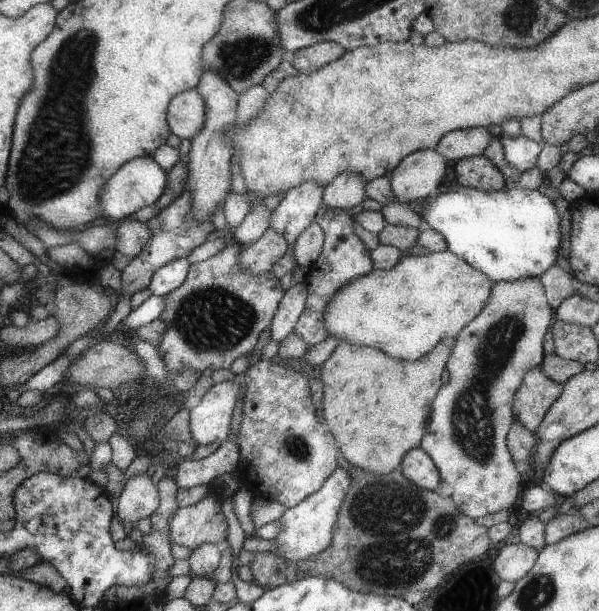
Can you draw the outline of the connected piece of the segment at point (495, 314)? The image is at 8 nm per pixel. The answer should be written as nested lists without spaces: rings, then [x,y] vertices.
[[[539,277],[521,278],[521,280],[513,282],[497,281],[492,282],[492,294],[488,298],[487,304],[481,309],[481,312],[477,314],[475,318],[472,318],[472,320],[453,337],[456,342],[452,346],[448,365],[445,366],[446,383],[445,386],[441,386],[441,390],[437,393],[437,396],[433,398],[433,408],[431,408],[431,412],[427,418],[427,426],[425,426],[426,432],[421,437],[419,447],[436,463],[437,470],[440,470],[441,481],[445,482],[451,489],[450,497],[452,501],[456,503],[457,510],[460,510],[460,513],[464,514],[467,518],[475,520],[486,514],[499,512],[499,510],[511,510],[511,504],[513,504],[513,500],[515,500],[515,496],[517,496],[517,492],[519,492],[519,474],[517,474],[515,464],[513,464],[513,460],[511,460],[512,456],[509,456],[509,452],[507,452],[508,446],[505,446],[505,434],[508,434],[509,429],[512,428],[514,417],[513,398],[515,397],[516,390],[524,380],[525,374],[527,374],[529,370],[532,370],[532,368],[535,368],[535,366],[538,366],[543,360],[543,334],[547,332],[548,328],[551,328],[554,319],[555,310],[547,304],[544,288],[541,286],[541,282],[539,282]]]

